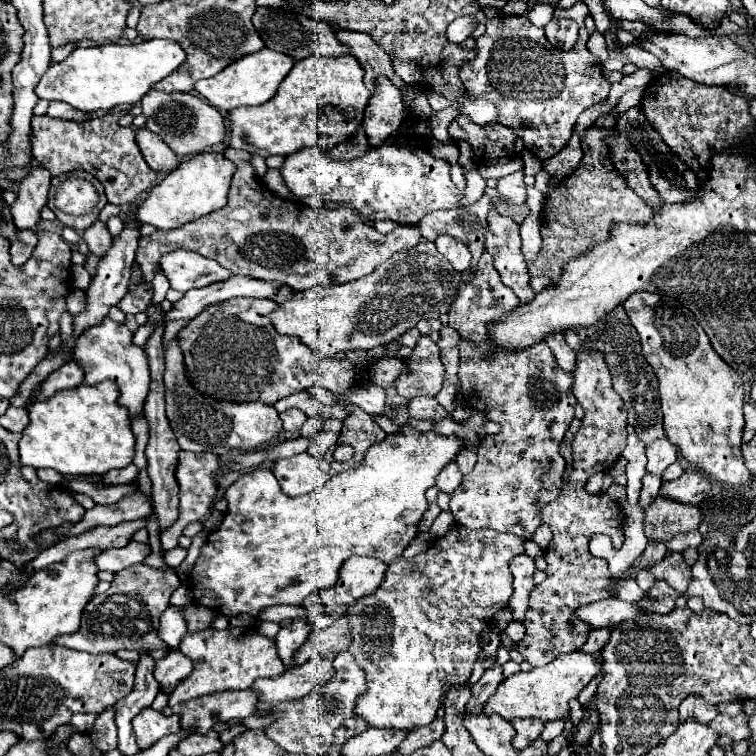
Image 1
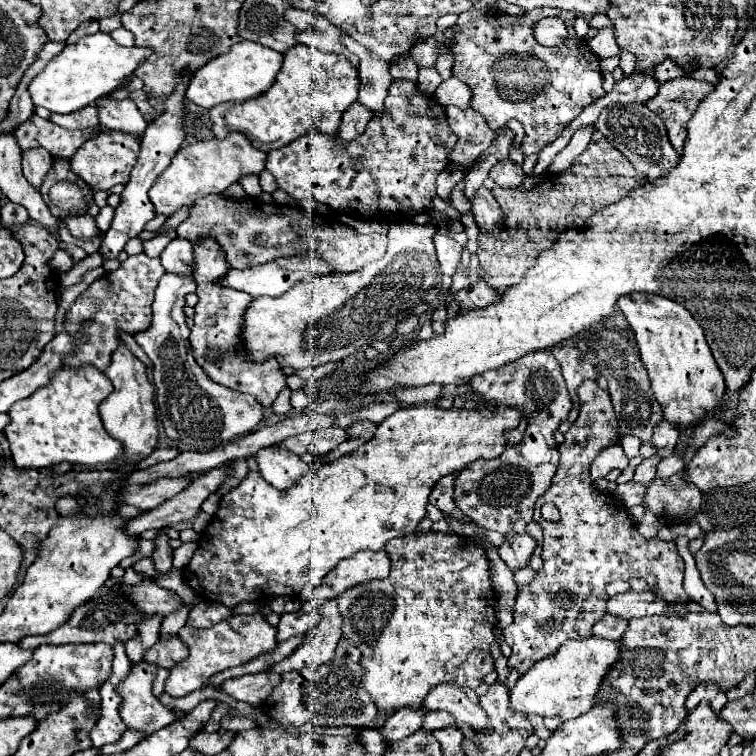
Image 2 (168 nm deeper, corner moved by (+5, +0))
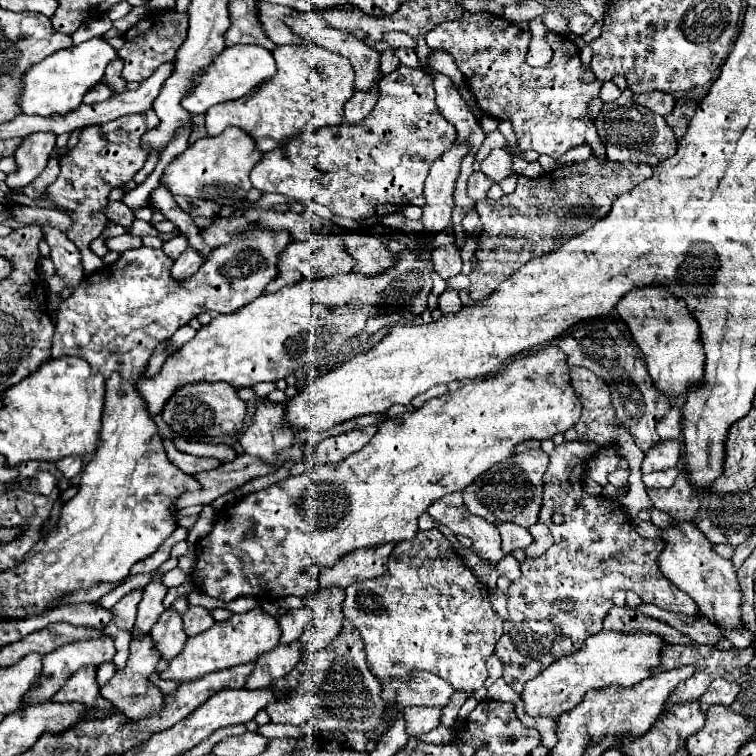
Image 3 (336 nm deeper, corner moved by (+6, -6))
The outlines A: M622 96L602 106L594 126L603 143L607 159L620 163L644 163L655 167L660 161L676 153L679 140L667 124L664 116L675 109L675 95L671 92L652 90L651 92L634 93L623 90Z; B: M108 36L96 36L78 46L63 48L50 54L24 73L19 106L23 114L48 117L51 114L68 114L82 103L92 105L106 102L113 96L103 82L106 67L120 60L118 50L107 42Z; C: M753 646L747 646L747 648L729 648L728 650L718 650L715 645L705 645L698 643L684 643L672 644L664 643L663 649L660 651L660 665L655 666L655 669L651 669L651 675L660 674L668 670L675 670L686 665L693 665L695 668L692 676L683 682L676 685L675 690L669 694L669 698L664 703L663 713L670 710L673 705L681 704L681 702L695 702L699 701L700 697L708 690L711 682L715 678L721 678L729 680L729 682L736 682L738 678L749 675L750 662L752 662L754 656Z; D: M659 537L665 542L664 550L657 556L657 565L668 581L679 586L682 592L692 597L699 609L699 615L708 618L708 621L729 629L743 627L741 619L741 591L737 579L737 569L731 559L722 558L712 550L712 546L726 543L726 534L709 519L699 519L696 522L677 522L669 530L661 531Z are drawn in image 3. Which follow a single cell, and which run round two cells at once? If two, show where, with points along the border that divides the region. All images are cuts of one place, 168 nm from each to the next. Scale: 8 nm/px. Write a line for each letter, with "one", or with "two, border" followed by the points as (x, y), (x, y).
A: two, border (633, 97), (632, 99), (638, 104), (644, 105), (663, 116)
B: two, border (103, 82), (95, 85), (82, 98), (83, 102)
C: one
D: two, border (695, 522), (695, 526), (713, 544)

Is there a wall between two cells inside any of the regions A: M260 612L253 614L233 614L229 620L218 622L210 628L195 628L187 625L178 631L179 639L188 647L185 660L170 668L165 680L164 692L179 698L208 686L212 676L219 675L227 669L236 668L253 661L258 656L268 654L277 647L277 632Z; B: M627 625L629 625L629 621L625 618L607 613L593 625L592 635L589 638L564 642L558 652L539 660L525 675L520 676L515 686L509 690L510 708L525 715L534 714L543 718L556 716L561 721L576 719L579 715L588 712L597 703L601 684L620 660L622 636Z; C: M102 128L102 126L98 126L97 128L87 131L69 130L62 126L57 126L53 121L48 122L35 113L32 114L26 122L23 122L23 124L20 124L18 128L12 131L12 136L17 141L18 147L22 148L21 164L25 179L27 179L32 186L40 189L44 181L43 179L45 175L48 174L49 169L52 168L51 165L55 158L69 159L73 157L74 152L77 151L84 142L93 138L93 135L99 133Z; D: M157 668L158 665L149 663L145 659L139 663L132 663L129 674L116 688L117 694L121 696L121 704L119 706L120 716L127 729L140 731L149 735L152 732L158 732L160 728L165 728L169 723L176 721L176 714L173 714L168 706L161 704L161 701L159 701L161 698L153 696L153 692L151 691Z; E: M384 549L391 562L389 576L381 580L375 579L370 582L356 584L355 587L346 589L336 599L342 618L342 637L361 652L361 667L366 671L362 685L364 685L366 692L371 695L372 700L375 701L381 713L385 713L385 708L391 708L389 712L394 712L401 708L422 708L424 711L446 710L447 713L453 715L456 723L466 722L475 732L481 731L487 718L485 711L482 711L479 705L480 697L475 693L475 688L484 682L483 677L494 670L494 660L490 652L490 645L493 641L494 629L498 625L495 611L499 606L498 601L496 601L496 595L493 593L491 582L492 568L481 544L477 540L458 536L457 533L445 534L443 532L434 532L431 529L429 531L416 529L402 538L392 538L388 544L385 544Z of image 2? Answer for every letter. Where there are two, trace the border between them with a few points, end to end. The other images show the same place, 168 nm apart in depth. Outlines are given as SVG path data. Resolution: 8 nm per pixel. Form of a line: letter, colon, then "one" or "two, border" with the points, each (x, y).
A: one
B: two, border (592, 635), (609, 639), (621, 639)
C: two, border (22, 151), (30, 147), (41, 146), (53, 159)
D: one
E: two, border (474, 690), (456, 683), (437, 682), (421, 700), (421, 707)

